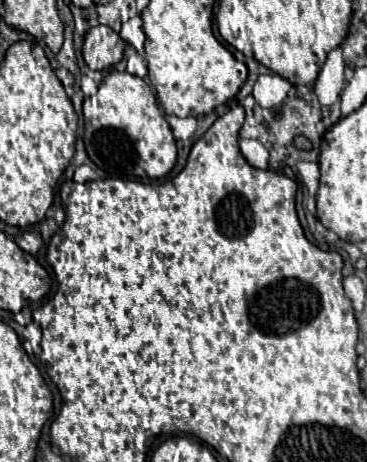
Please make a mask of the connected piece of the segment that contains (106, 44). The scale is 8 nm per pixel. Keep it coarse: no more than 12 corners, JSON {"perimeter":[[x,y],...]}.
{"perimeter":[[97,25],[85,35],[83,59],[103,71],[121,61],[123,39]]}

